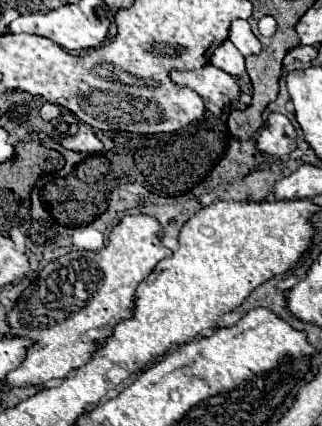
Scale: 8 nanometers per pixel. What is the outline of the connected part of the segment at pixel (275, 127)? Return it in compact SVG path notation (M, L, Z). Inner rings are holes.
M272 112L266 120L264 130L260 130L256 138L256 148L262 154L272 158L286 158L292 150L296 150L296 128L292 126L290 118L278 112Z

